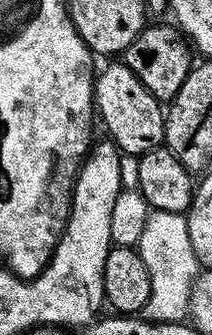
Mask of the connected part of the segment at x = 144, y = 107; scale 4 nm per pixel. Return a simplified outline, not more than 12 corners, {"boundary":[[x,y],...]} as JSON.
{"boundary":[[126,63],[93,88],[120,153],[164,147],[164,105]]}

